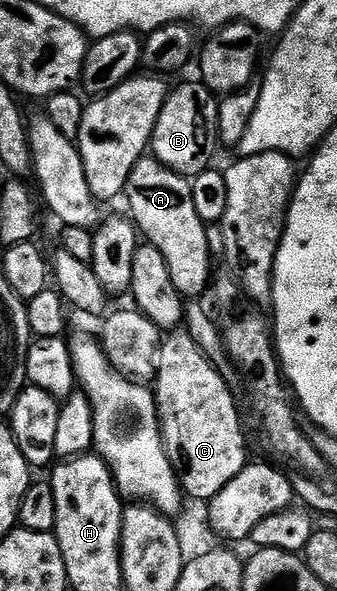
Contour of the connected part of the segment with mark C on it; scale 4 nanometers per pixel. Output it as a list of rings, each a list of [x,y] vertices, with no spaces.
[[[173,332],[160,344],[155,397],[161,443],[182,491],[193,498],[214,498],[247,464],[245,438],[237,423],[233,398],[217,375],[218,367],[205,358],[188,333]]]

